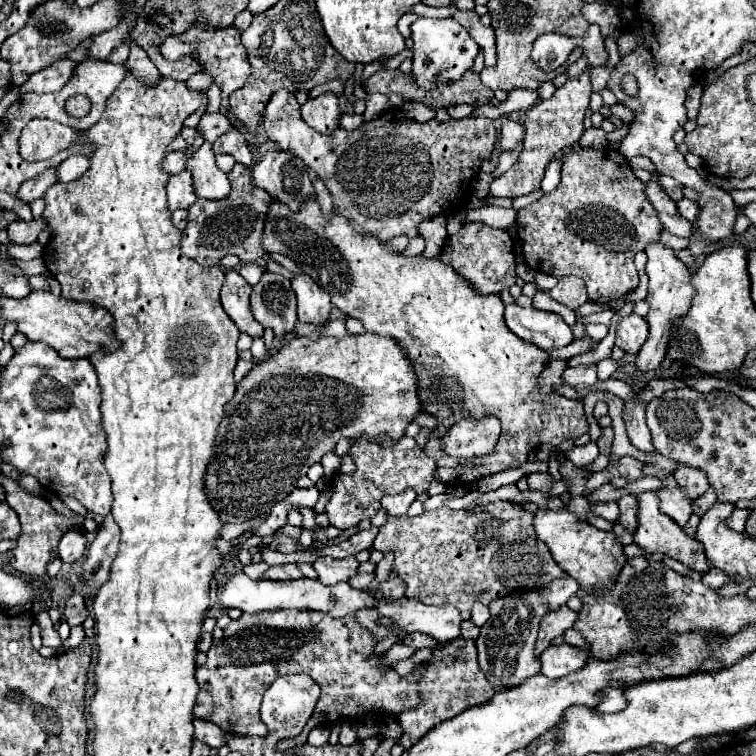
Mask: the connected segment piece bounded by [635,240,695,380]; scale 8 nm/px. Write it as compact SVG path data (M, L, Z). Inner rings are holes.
M649 242L645 246L647 252L647 276L649 276L649 294L647 300L651 304L649 314L645 316L647 324L649 324L649 338L643 344L641 352L637 354L635 366L637 378L647 378L647 374L651 374L653 370L657 370L657 366L663 362L665 356L665 348L667 348L667 338L669 338L669 330L675 324L677 318L681 318L683 314L687 314L689 306L691 306L691 298L695 296L695 288L691 286L691 274L687 272L687 266L683 262L679 262L677 252L665 244L657 242Z

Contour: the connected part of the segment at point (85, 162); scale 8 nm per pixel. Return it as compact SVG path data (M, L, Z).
M72 155L57 167L59 182L68 183L81 177L89 169L89 159L82 155Z

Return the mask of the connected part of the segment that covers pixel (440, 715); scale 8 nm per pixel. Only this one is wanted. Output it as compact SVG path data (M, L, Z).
M463 636L449 642L441 642L437 644L437 648L433 648L433 656L427 662L423 662L423 672L417 684L421 692L419 706L397 714L397 722L403 730L397 744L403 746L405 750L409 750L437 724L461 714L467 708L485 704L495 694L493 686L485 680L485 674L479 670L475 640L465 640Z

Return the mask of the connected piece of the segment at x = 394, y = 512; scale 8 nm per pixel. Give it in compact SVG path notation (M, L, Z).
M407 488L407 490L403 490L401 494L395 494L395 496L383 496L381 506L387 510L389 516L399 516L399 514L405 514L409 510L409 506L415 498L417 498L415 490Z

